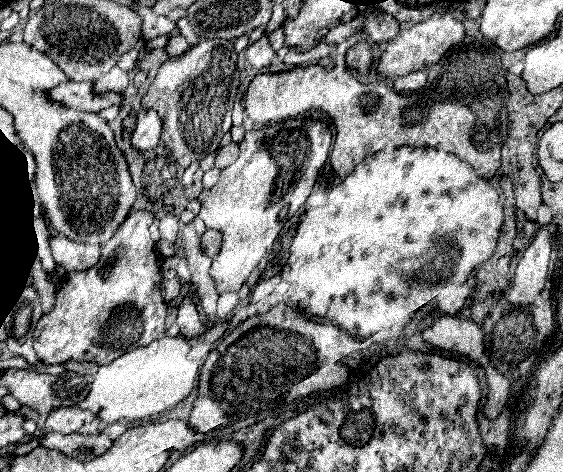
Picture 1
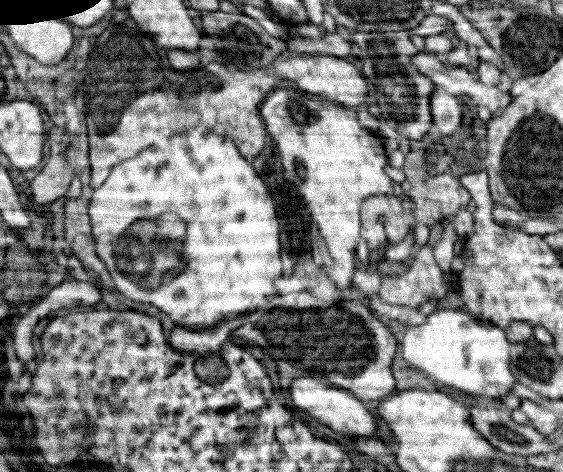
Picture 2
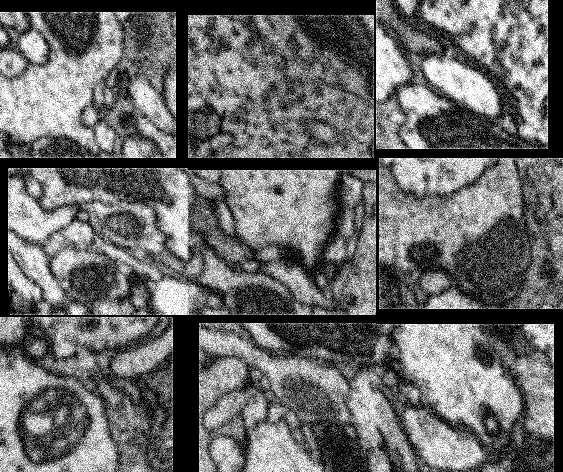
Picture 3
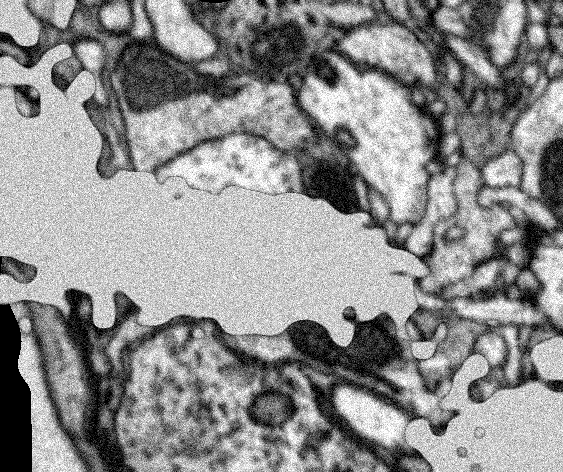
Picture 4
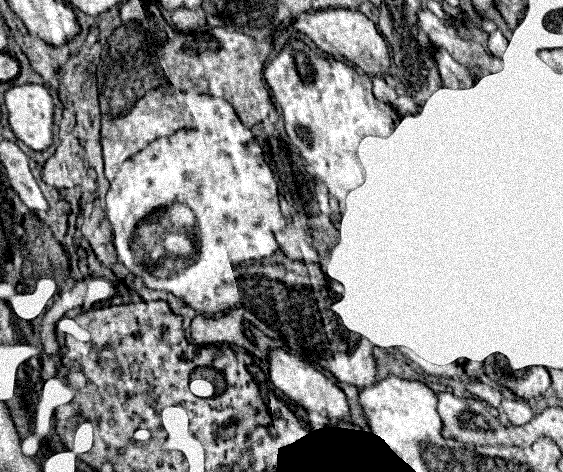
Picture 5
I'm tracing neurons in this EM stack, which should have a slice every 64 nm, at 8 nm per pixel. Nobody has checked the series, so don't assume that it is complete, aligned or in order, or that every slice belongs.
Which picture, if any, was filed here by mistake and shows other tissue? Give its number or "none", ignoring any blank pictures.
none

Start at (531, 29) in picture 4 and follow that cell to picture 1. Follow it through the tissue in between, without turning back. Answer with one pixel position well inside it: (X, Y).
(116, 81)

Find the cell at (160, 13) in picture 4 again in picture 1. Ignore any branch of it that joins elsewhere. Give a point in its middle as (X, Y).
(423, 44)

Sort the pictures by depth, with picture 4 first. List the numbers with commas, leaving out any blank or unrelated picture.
4, 3, 5, 2, 1

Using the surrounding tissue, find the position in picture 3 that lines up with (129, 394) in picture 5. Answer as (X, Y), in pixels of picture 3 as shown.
(288, 110)

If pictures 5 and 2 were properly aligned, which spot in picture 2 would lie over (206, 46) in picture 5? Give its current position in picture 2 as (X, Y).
(201, 84)

